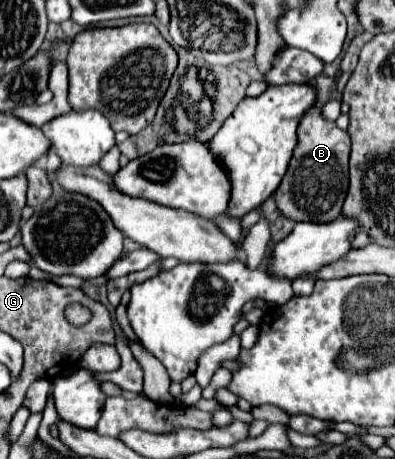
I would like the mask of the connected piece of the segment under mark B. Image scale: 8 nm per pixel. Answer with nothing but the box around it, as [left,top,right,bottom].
[276,107,348,223]

